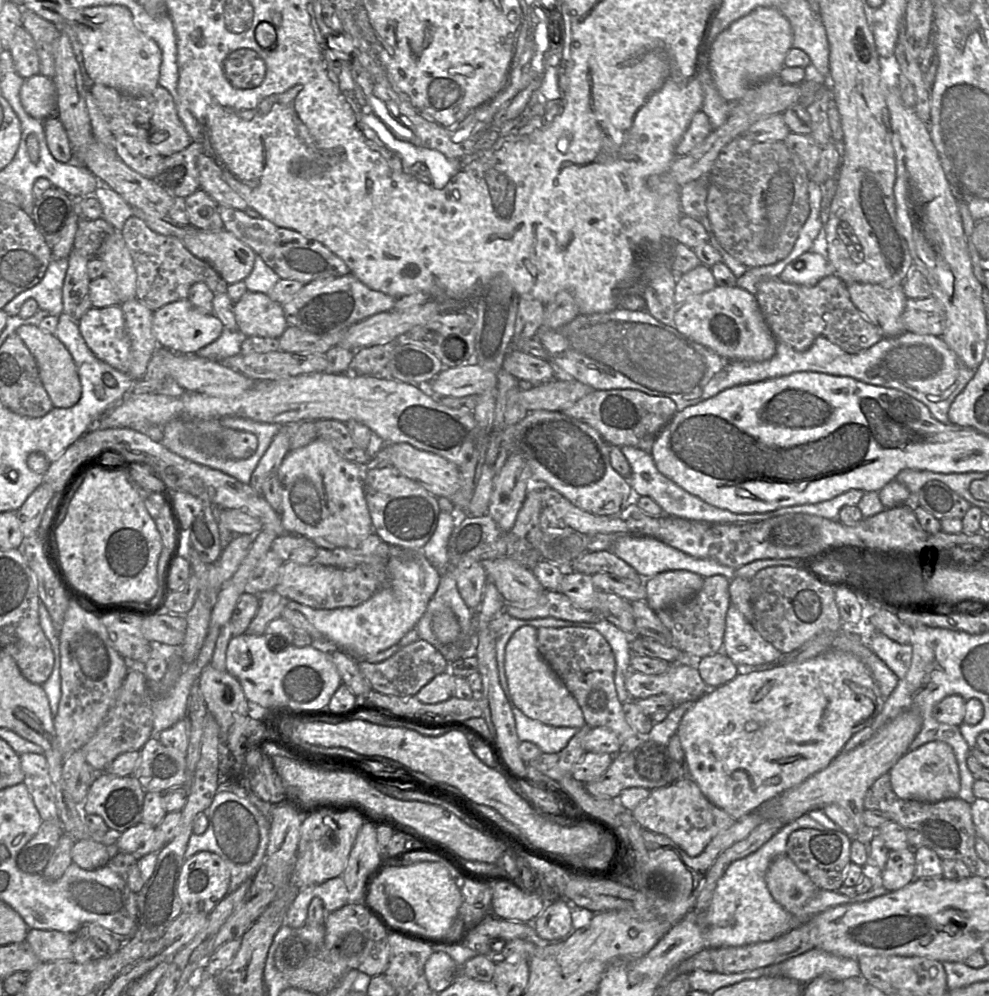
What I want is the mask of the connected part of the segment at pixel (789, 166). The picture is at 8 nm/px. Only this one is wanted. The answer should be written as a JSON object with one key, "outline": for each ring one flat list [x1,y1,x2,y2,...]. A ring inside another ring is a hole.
{"outline":[[738,136,719,153,708,177,706,217,722,248,747,268,773,265,794,247,809,213,809,173,784,141,755,142]]}

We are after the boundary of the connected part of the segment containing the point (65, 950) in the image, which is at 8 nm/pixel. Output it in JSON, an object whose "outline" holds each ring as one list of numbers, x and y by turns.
{"outline":[[29,929,25,942,41,962,73,961,71,937,63,932]]}

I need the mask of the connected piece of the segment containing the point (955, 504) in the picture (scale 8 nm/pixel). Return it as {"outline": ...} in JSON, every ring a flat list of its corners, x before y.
{"outline":[[938,480,927,482,912,500,931,513,936,519,962,519,971,504,946,484]]}

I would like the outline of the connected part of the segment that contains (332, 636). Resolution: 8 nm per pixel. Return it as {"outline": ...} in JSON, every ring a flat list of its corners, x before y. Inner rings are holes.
{"outline":[[404,550,404,556,391,556,387,563,388,582,368,600,355,607,314,609,293,600,288,600,292,610,300,612,330,643,351,657,364,659,395,644,412,628,425,613,429,601,440,584,440,571,432,566,422,550]]}

